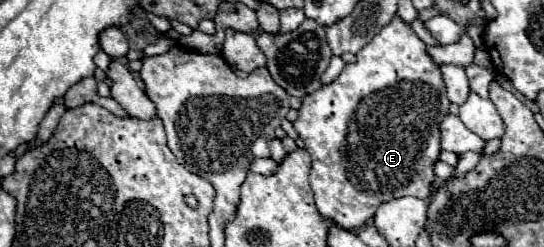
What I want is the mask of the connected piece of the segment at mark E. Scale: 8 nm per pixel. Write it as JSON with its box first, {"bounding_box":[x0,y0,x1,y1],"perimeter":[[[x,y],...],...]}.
{"bounding_box":[294,17,448,227],"perimeter":[[[394,17],[366,47],[358,51],[358,61],[346,65],[342,73],[320,91],[306,95],[294,121],[294,129],[310,151],[310,187],[314,191],[318,213],[334,227],[362,227],[374,217],[376,207],[400,195],[414,195],[420,199],[430,197],[430,183],[436,179],[432,173],[440,153],[438,125],[448,113],[446,87],[440,79],[438,65],[426,55],[426,43],[416,33]]]}

